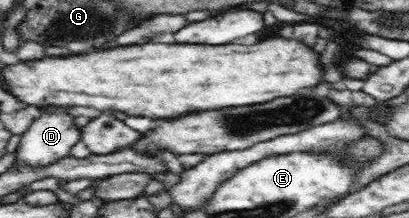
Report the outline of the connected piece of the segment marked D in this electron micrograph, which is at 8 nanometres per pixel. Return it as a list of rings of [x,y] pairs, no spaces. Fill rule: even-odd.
[[[64,110],[41,114],[23,132],[16,148],[16,162],[29,166],[47,166],[69,156],[72,146],[81,140],[82,129]]]

